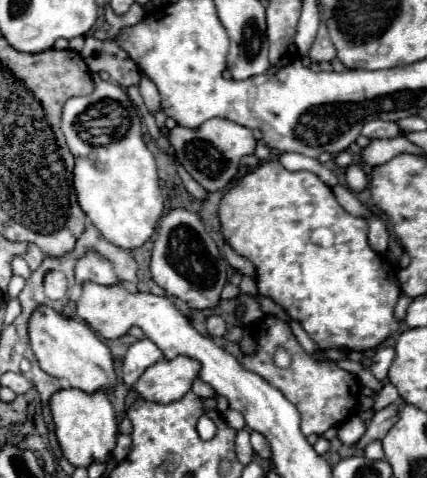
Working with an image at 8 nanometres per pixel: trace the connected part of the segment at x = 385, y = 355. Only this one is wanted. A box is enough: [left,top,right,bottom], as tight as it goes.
[370,346,394,380]

